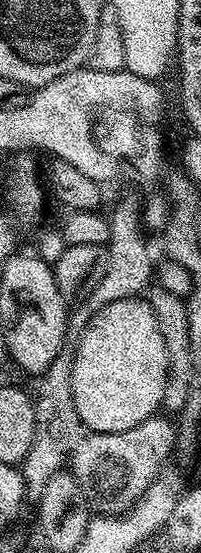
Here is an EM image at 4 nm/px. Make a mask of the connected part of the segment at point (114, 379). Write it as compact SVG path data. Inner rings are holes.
M146 299L109 302L85 326L73 353L73 402L84 429L92 432L120 432L129 430L160 411L167 377L165 338L157 326L157 318Z

